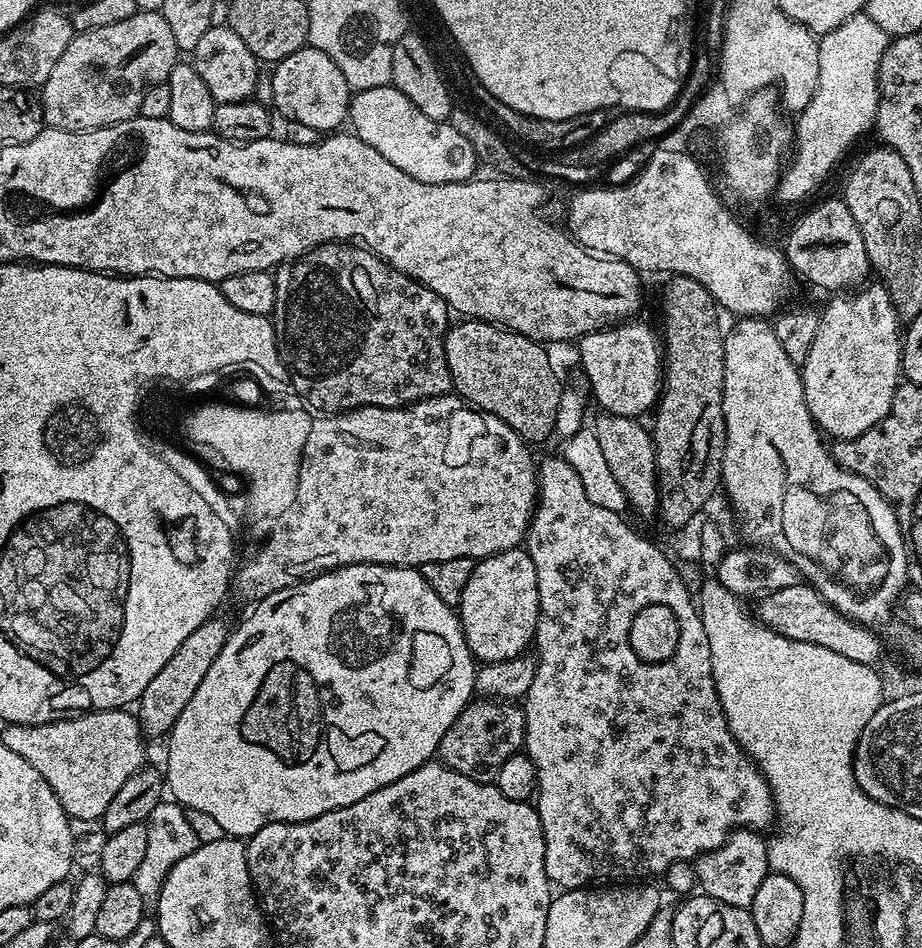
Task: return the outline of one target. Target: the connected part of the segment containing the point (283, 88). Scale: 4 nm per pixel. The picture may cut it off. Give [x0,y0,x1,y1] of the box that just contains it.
[272,46,350,134]

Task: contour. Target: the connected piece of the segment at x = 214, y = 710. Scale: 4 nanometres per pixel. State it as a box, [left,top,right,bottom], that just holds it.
[166,564,478,838]

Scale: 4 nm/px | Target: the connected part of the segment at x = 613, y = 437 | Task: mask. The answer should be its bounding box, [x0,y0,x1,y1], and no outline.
[594,414,660,517]

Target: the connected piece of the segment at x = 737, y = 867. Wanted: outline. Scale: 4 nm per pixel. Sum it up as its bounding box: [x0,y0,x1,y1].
[694,828,770,909]

